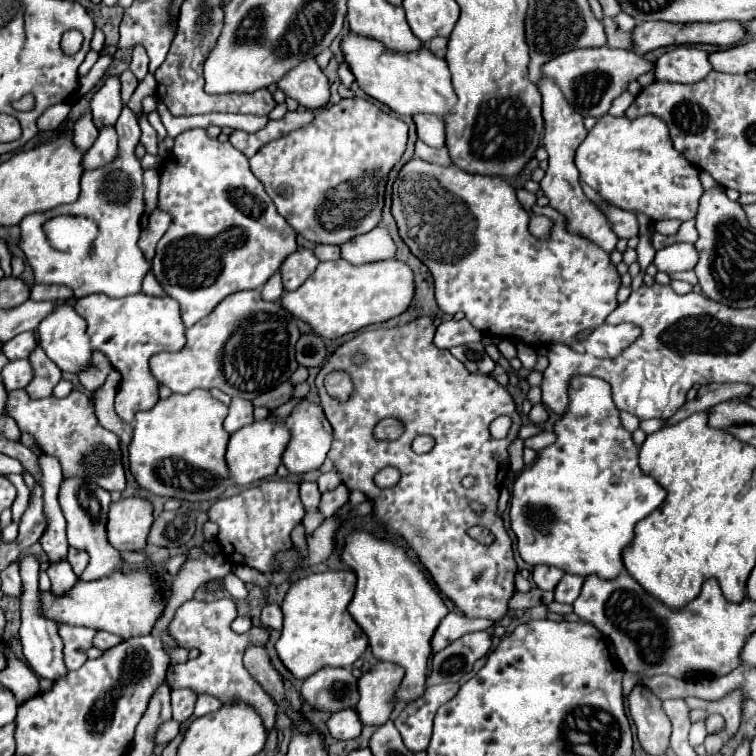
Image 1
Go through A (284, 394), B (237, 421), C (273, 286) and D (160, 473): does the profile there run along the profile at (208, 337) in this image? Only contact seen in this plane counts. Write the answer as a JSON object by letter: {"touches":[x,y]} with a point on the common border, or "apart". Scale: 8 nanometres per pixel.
{"A":{"touches":[269,389]},"B":{"touches":[241,397]},"C":{"touches":[265,298]},"D":{"touches":[191,391]}}

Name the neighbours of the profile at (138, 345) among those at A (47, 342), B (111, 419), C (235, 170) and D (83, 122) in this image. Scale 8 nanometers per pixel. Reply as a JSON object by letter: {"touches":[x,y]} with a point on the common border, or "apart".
{"A":{"touches":[86,326]},"B":{"touches":[114,398]},"C":{"touches":[179,308]},"D":"apart"}

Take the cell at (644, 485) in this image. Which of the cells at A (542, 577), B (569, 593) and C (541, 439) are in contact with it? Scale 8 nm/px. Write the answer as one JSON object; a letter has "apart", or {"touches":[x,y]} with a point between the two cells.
{"A":{"touches":[552,566]},"B":{"touches":[575,575]},"C":{"touches":[550,443]}}

